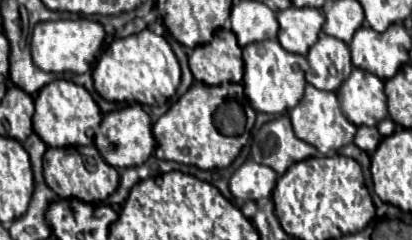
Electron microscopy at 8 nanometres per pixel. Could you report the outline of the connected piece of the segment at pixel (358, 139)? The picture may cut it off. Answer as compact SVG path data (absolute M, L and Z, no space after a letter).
M357 127L357 135L355 135L355 145L359 149L363 149L365 153L373 153L377 149L381 141L381 135L375 127Z

